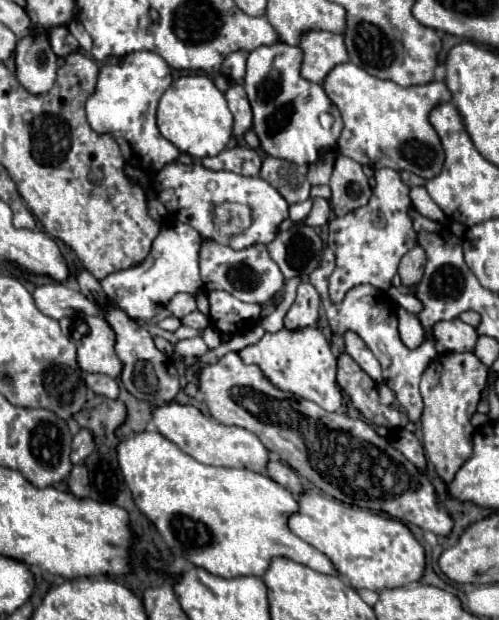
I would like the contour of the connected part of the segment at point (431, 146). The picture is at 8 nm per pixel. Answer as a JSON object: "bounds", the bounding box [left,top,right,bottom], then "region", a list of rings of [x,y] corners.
{"bounds":[322,63,452,179],"region":[[[342,63],[328,73],[322,87],[344,119],[344,129],[336,143],[340,155],[356,159],[360,165],[372,169],[392,167],[396,171],[412,171],[424,179],[432,179],[442,171],[444,149],[440,145],[438,159],[438,133],[428,117],[436,105],[452,99],[444,83],[432,81],[428,85],[400,87],[394,81],[368,75],[354,63]]]}

